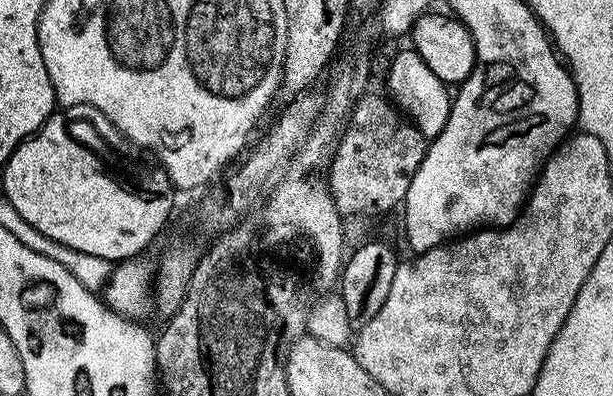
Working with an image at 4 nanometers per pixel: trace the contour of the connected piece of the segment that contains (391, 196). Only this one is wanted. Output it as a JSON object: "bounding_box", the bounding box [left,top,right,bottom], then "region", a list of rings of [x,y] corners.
{"bounding_box":[328,92,428,219],"region":[[[371,92],[363,93],[362,97],[354,104],[354,109],[351,110],[348,119],[348,125],[343,129],[341,138],[338,139],[334,148],[334,157],[328,163],[330,169],[330,179],[328,185],[330,188],[330,195],[336,204],[338,211],[342,213],[347,219],[350,218],[366,218],[369,214],[386,214],[393,206],[401,207],[406,200],[406,193],[412,184],[412,176],[416,176],[416,168],[420,168],[420,164],[426,155],[426,147],[428,140],[425,138],[417,128],[411,124],[385,97],[381,98],[378,94],[370,94]]]}

